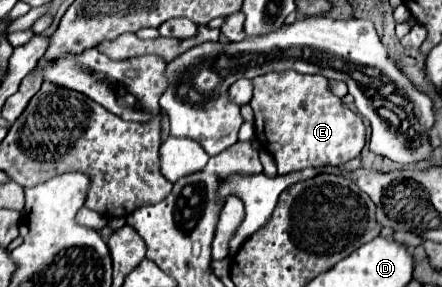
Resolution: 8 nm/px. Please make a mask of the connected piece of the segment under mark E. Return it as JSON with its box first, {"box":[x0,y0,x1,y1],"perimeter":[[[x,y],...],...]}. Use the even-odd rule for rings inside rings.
{"box":[251,69,365,175],"perimeter":[[[293,69],[285,73],[265,73],[253,79],[255,91],[251,99],[251,109],[255,113],[255,137],[271,153],[277,163],[277,173],[287,175],[305,167],[325,167],[325,165],[343,165],[355,159],[365,145],[365,127],[357,113],[343,105],[329,89],[329,79],[323,75],[301,75]]]}

